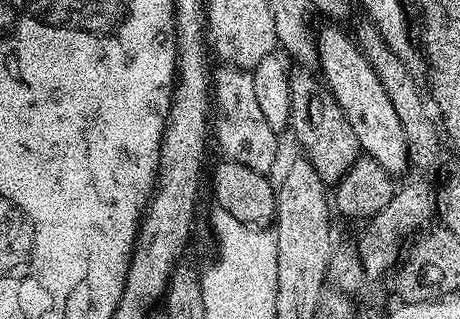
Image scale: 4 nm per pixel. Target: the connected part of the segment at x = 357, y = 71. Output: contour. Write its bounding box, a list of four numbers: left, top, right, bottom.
[315,28,411,174]

